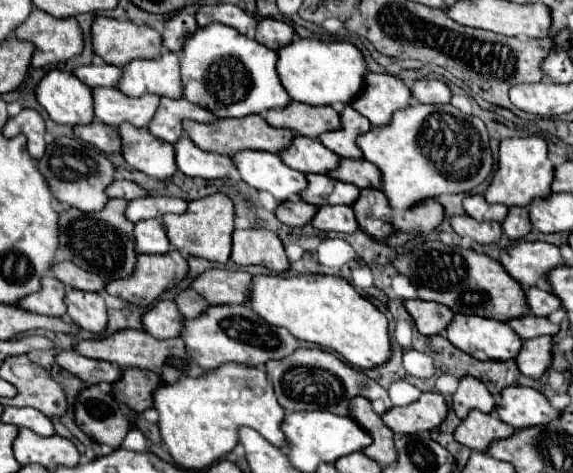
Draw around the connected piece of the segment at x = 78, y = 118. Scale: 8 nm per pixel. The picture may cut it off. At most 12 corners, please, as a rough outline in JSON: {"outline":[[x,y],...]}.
{"outline":[[50,70],[36,98],[58,124],[94,120],[92,88]]}

